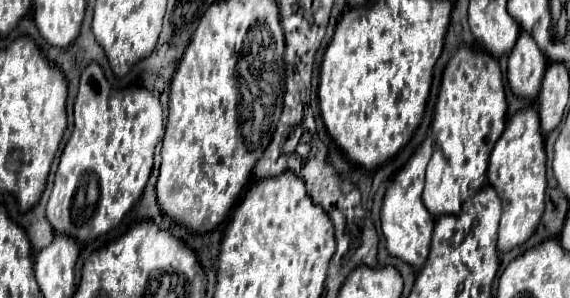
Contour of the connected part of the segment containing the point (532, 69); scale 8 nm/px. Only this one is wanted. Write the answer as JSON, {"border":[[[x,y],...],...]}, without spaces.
{"border":[[[520,31],[520,37],[508,57],[508,85],[514,95],[536,99],[548,59],[542,55],[532,35]]]}

